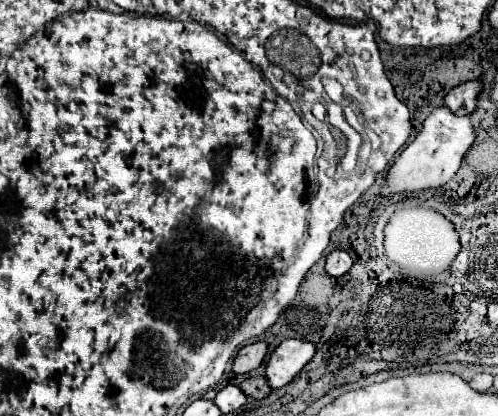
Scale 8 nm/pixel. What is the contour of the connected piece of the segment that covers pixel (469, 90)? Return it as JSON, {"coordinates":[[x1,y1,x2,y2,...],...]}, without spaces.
{"coordinates":[[468,81,464,85,458,85,450,89,444,95,444,105,454,113,454,115,470,115,476,109,476,99,478,93,482,91,482,85,476,81]]}

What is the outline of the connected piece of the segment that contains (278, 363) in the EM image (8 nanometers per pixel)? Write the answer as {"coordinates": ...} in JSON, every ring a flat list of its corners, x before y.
{"coordinates":[[286,339,282,341,266,363,266,381,272,391,290,383,292,377,312,359,316,353,316,345,302,339]]}

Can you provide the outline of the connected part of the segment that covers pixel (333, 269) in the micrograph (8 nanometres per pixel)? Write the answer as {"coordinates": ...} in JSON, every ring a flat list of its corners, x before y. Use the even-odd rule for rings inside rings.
{"coordinates":[[336,249,336,251,328,253,328,257,326,257,326,271,328,271,328,275,340,277,346,271,350,271,350,267,352,267,352,257,346,251]]}

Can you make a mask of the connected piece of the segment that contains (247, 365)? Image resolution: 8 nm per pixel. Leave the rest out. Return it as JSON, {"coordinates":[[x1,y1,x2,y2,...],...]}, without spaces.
{"coordinates":[[252,343,252,345,246,345,244,349,238,351,236,359,234,359,234,367,232,371,234,373,250,373,254,369,260,367,264,355,268,351,268,345,266,343]]}

